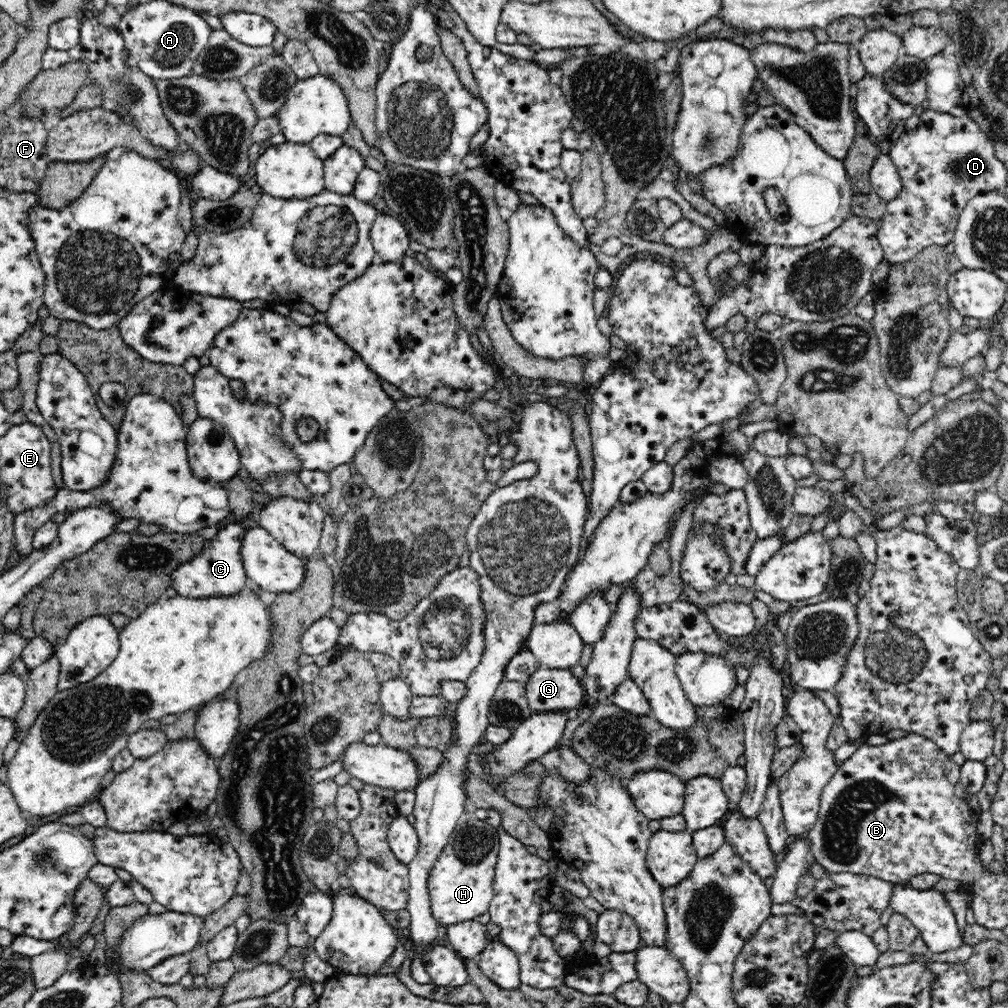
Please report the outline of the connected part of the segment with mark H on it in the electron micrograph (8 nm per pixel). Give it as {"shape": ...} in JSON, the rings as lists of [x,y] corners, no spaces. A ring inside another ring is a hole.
{"shape":[[[472,812],[464,813],[458,826],[450,835],[441,856],[434,862],[427,880],[431,911],[438,924],[449,927],[476,919],[488,910],[495,894],[493,878],[498,853],[497,827],[478,819]]]}

